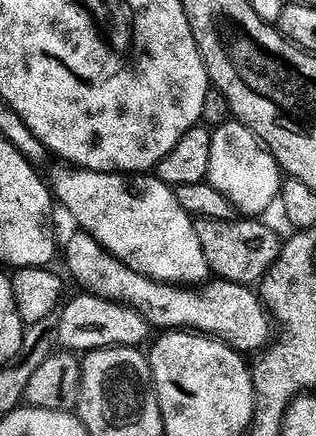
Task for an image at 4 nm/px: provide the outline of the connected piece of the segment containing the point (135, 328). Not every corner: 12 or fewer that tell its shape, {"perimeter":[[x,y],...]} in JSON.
{"perimeter":[[79,292],[62,309],[71,352],[139,348],[149,322],[133,306]]}

